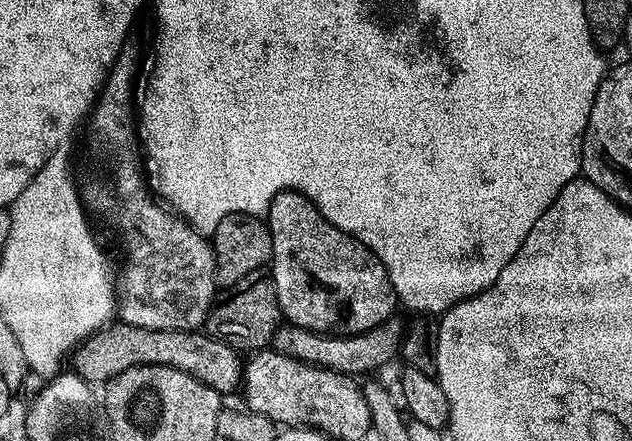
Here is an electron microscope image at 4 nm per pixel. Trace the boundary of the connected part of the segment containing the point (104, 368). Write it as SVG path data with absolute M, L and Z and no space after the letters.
M118 320L107 324L95 334L90 335L73 351L73 373L89 384L105 384L117 374L133 366L171 366L204 384L208 384L217 394L229 396L234 389L244 382L244 362L239 351L221 342L219 338L210 337L206 332L189 330L149 330L133 326Z

